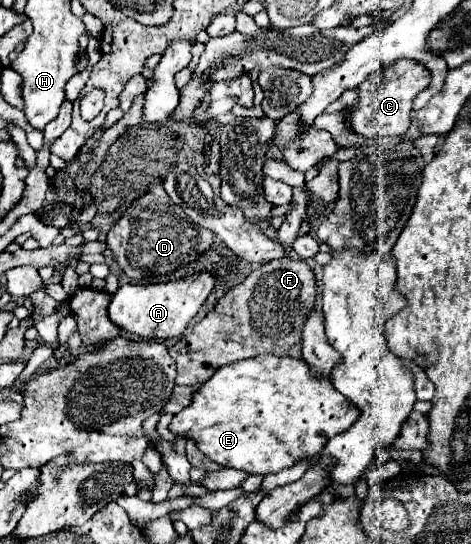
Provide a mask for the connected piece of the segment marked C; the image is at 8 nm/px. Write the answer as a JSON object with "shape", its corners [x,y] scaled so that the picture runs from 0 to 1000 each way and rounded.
{"shape":[[[847,108],[830,123],[800,127],[762,160],[762,189],[745,200],[737,222],[775,252],[826,252],[860,248],[873,230],[877,182],[915,153],[915,134],[877,108]]]}

